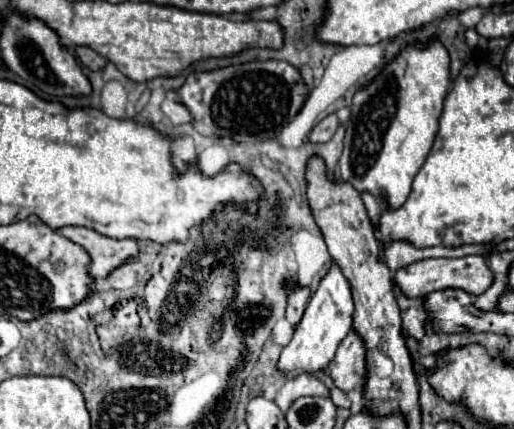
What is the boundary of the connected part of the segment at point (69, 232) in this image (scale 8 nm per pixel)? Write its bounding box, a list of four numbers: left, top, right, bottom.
[59,227,139,277]

